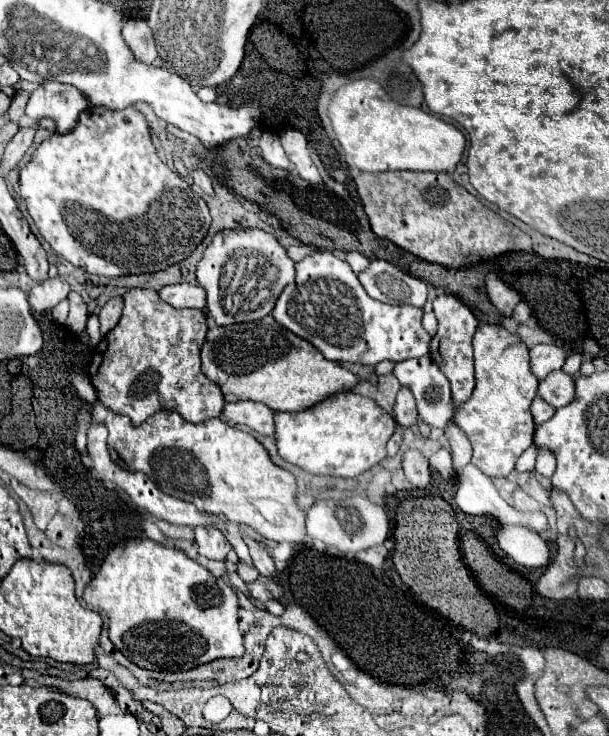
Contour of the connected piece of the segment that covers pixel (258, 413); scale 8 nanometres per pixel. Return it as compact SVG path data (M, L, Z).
M229 402L223 416L235 424L247 424L263 436L275 434L275 412L261 402Z

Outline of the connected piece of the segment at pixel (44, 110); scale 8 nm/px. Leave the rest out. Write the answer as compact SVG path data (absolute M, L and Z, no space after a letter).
M45 82L29 96L27 116L33 120L49 118L55 122L57 134L69 134L85 108L89 108L89 100L75 86Z

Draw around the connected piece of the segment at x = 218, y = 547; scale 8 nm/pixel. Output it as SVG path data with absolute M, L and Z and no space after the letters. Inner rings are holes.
M195 528L195 536L197 536L197 550L199 554L211 558L211 560L223 560L227 556L227 552L231 550L231 544L227 542L227 538L215 530L215 528Z

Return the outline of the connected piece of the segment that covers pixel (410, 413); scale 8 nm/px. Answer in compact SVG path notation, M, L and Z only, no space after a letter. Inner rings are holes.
M401 386L401 390L397 392L397 400L395 400L395 420L397 420L399 426L413 426L417 422L415 400L413 400L413 394L409 392L407 386Z

